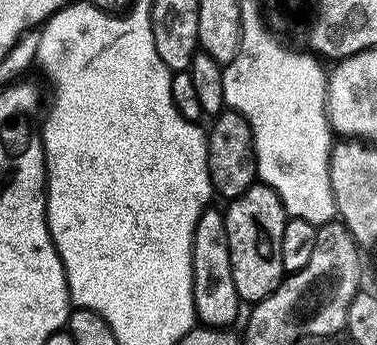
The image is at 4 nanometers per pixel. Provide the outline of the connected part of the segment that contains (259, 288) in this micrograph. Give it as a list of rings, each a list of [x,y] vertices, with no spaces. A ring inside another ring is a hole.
[[[258,184],[243,192],[243,196],[232,199],[228,206],[229,210],[226,209],[224,215],[231,252],[231,268],[235,272],[235,288],[239,288],[242,303],[256,304],[270,298],[287,277],[283,264],[283,238],[287,223],[283,200],[269,186]]]

